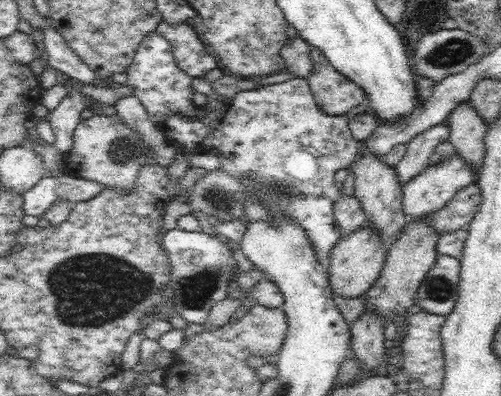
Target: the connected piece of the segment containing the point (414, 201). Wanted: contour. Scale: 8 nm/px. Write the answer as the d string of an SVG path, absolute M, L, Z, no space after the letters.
M457 154L439 164L430 164L430 166L425 167L423 172L420 172L402 186L405 215L410 220L431 217L441 208L444 208L458 190L475 183L477 180L478 174L471 169L469 163L465 163L463 158Z

